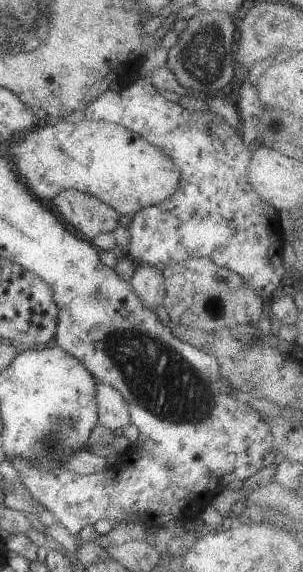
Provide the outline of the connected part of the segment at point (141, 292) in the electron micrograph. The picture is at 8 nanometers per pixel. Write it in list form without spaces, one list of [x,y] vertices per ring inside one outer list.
[[[136,264],[135,271],[128,281],[131,289],[145,307],[154,310],[164,297],[162,270],[147,264]]]

